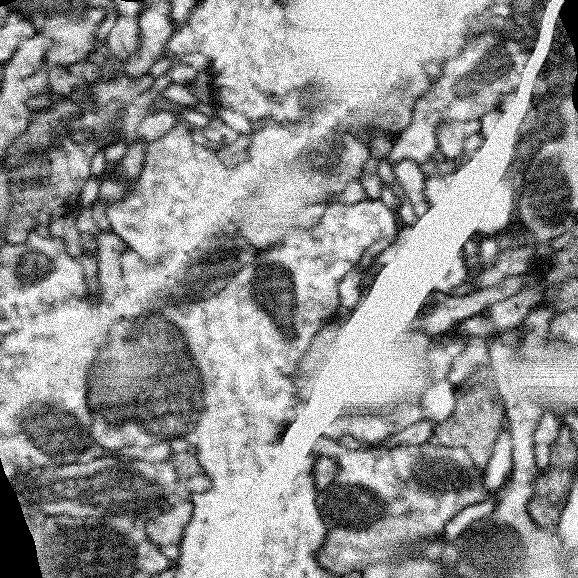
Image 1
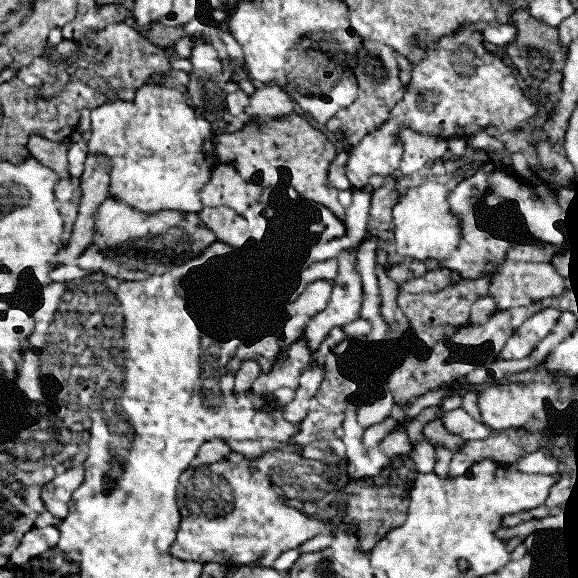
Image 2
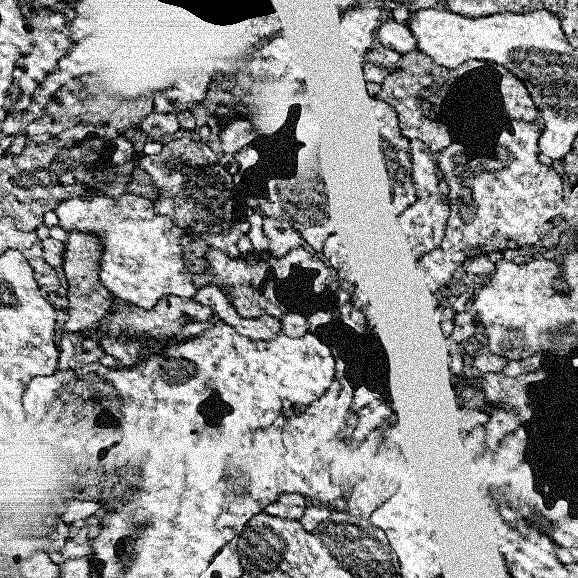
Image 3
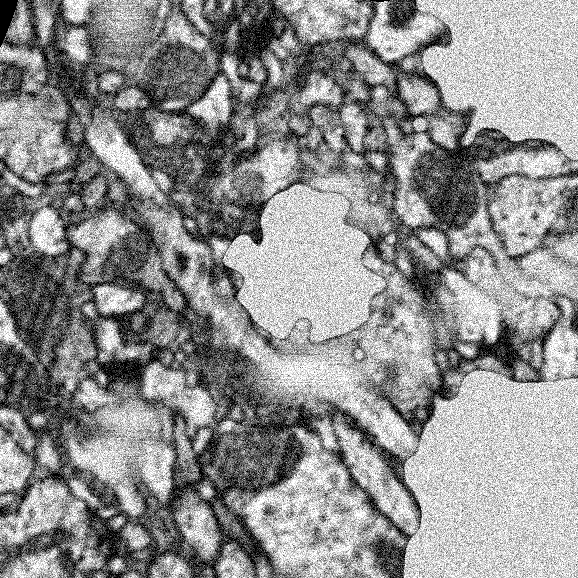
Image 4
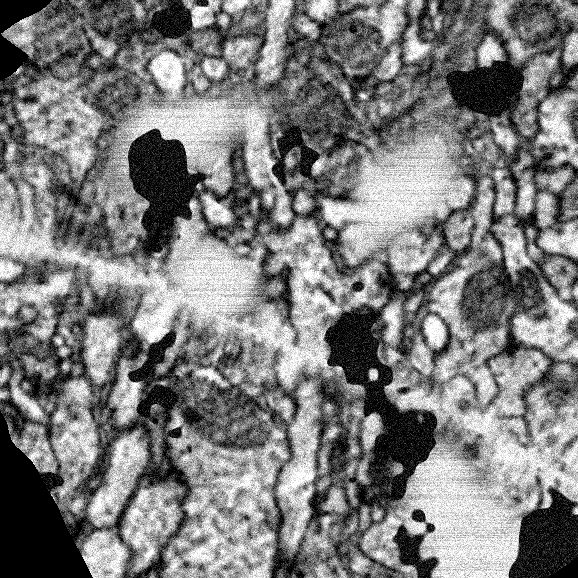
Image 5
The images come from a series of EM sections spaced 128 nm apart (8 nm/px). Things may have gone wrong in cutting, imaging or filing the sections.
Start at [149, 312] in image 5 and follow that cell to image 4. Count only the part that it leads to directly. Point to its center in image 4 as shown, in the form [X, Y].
[157, 459]

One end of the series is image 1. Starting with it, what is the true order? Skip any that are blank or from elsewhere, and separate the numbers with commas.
1, 2, 3, 4, 5

